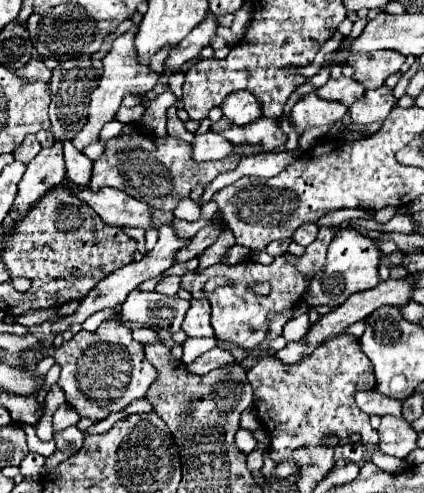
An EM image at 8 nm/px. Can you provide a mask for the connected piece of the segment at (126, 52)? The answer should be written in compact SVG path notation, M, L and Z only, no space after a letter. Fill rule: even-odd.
M134 25L128 33L120 35L120 37L114 41L110 53L104 57L104 73L102 73L102 77L100 77L98 87L92 91L92 97L90 97L88 123L86 123L84 129L72 139L72 145L74 145L78 151L82 151L84 147L100 141L100 131L102 131L104 123L108 123L108 121L112 121L112 117L116 117L116 111L118 111L124 95L128 95L128 93L140 93L140 95L144 95L146 91L152 90L152 87L158 83L160 75L154 73L150 67L140 65L140 63L136 61L136 51L134 51L134 33L136 33L136 27L138 27L138 25Z

